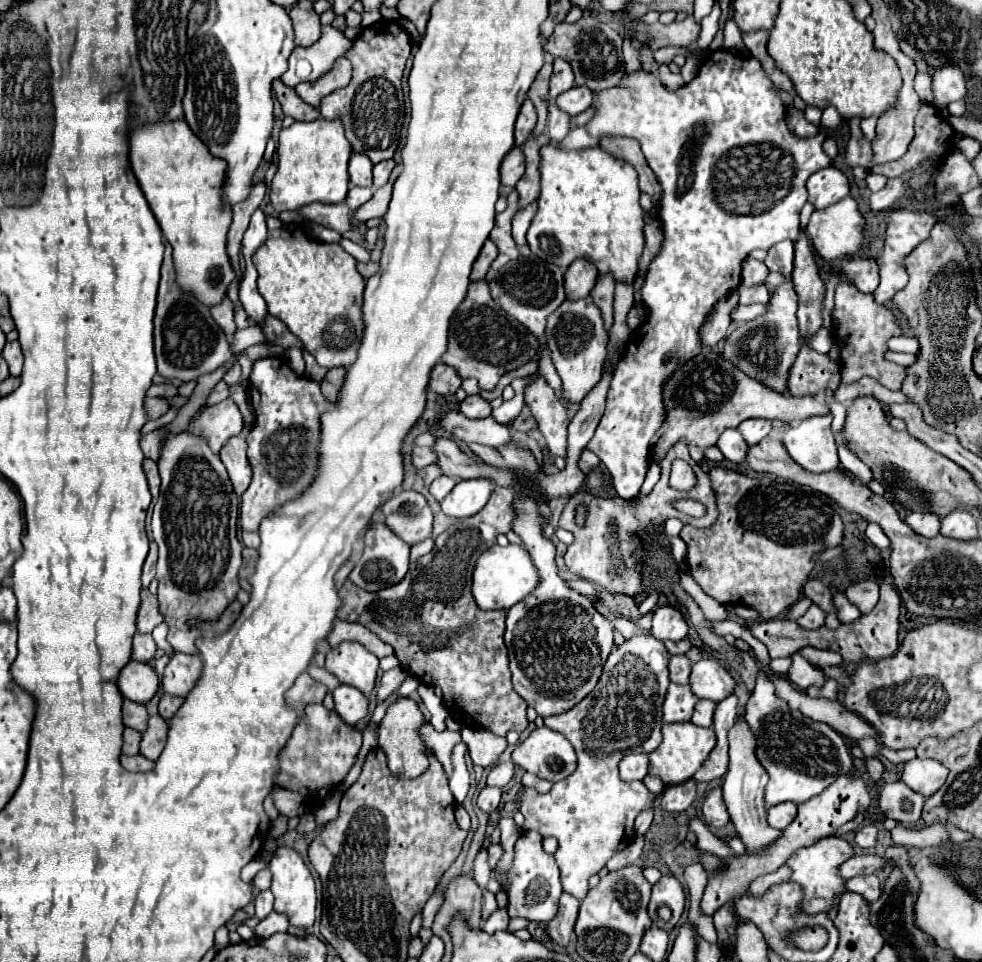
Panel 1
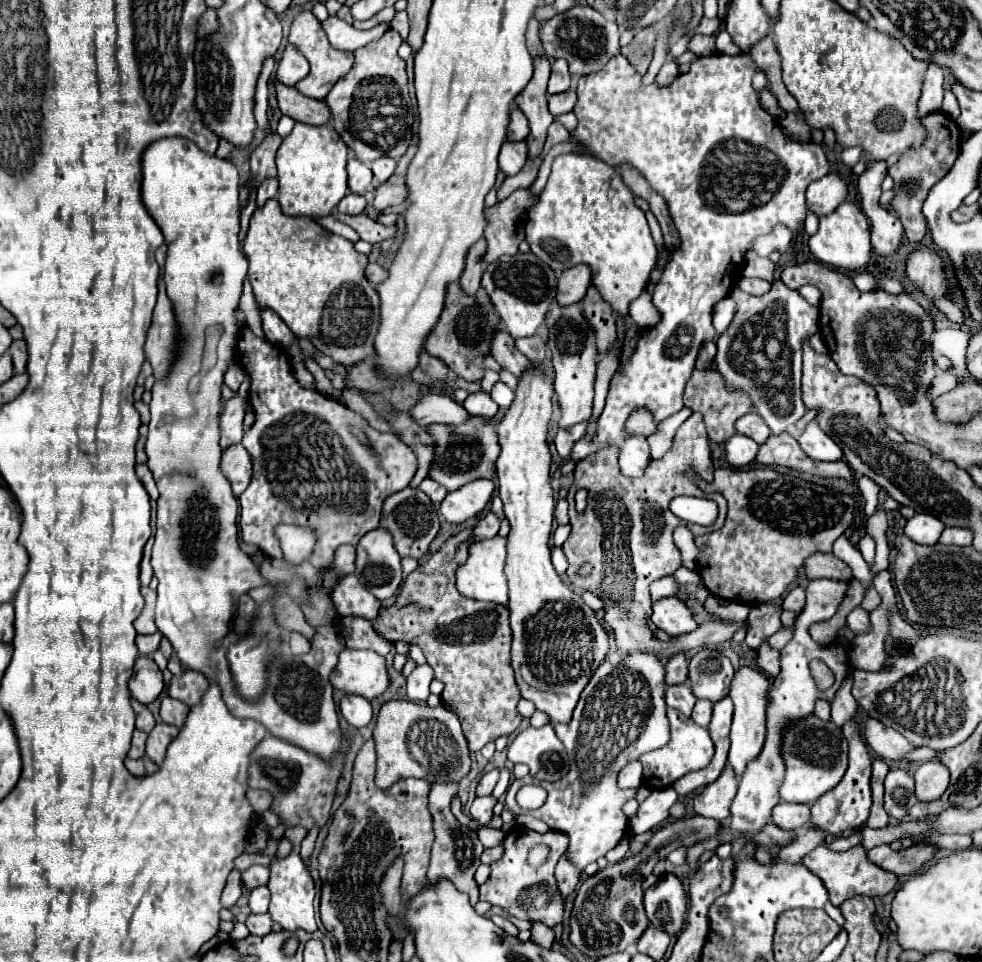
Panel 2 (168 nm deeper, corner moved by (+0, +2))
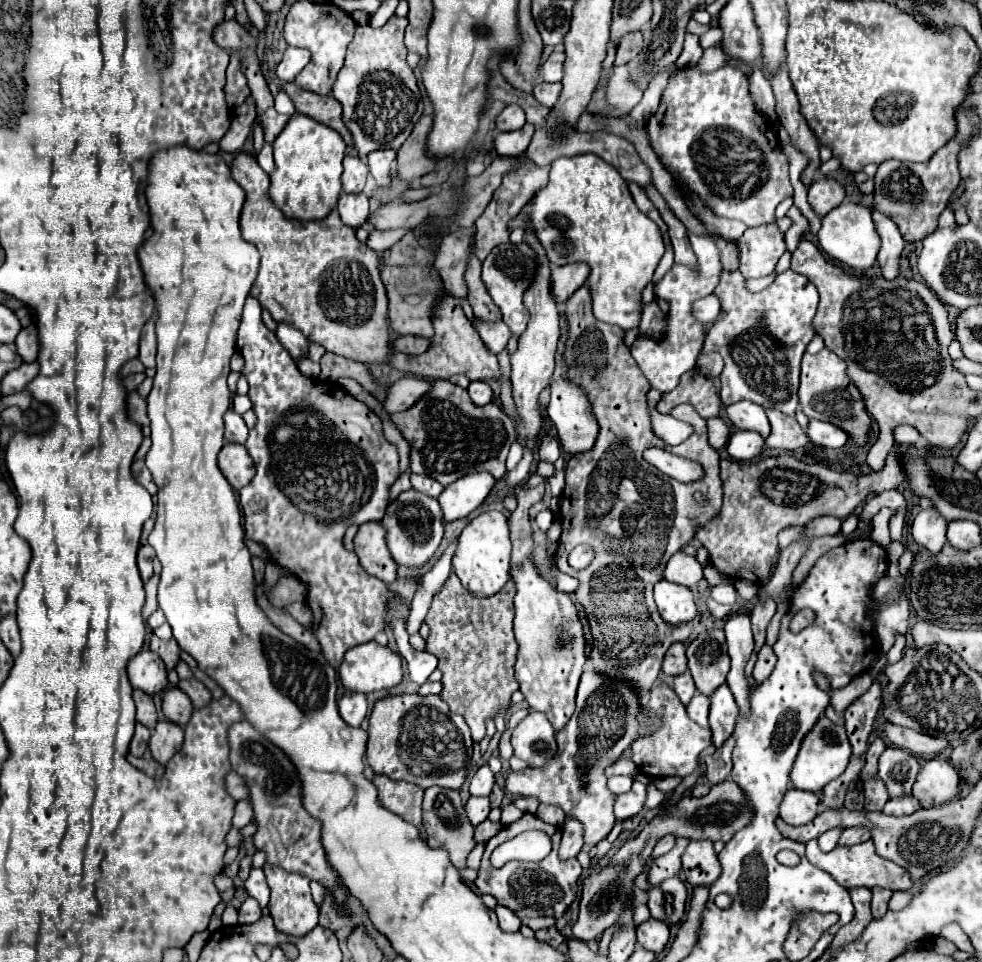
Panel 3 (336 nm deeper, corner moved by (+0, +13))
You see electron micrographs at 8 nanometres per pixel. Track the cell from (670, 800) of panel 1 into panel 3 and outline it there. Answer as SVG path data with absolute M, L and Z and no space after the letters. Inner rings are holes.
M634 782L630 792L620 794L616 798L616 802L614 802L614 816L618 820L628 820L628 818L640 814L646 808L644 802L646 802L646 784Z

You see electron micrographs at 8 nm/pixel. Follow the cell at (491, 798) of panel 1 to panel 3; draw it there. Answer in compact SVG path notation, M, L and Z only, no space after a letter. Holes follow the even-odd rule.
M470 796L470 800L466 802L466 814L474 826L484 822L488 818L488 812L490 812L490 800L486 796Z

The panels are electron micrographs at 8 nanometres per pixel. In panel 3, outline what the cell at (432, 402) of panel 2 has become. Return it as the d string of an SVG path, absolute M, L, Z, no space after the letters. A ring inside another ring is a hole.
M402 378L394 382L388 388L388 398L386 398L388 414L404 412L406 408L412 408L422 396L426 396L428 388L430 388L430 382L420 378Z

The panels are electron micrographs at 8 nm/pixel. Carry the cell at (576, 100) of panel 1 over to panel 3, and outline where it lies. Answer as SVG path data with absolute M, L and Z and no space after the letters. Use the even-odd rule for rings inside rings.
M538 82L534 86L534 98L544 104L544 106L554 106L558 102L558 94L562 92L562 84L548 84L548 82Z

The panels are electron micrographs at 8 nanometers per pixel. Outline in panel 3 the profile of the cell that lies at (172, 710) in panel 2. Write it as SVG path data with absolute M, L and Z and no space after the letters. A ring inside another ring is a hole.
M168 688L164 692L164 700L162 700L162 712L164 716L178 724L178 726L186 726L188 720L190 720L190 714L192 714L192 702L186 694L182 694L178 688Z

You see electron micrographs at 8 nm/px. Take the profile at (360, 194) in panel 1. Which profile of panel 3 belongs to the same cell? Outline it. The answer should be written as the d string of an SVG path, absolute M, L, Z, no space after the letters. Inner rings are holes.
M342 192L336 208L344 224L348 224L350 228L360 228L368 216L368 196L364 192L358 194Z

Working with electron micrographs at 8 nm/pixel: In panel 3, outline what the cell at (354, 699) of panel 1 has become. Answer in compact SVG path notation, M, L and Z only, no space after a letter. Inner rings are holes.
M346 692L340 700L338 700L338 708L340 708L340 716L348 726L358 728L362 724L362 720L366 718L368 712L368 702L366 702L366 694L358 694L358 692Z

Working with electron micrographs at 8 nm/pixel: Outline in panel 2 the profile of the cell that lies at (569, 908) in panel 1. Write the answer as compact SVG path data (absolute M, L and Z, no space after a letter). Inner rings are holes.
M562 855L560 861L556 863L556 881L564 899L574 891L576 883L580 881L580 871L570 863L568 855Z

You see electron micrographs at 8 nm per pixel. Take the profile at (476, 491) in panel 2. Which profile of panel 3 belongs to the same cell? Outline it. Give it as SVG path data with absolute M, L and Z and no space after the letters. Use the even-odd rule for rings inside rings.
M486 472L466 474L456 482L452 482L450 486L446 486L438 498L444 512L444 520L450 522L450 520L466 518L472 510L476 510L484 502L492 486L494 486L494 478Z

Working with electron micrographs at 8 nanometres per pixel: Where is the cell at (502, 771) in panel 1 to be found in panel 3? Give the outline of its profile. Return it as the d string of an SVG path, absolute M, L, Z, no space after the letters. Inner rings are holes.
M486 764L486 766L478 768L478 772L474 774L474 778L470 782L470 794L472 796L488 796L492 792L492 786L494 786L494 772Z

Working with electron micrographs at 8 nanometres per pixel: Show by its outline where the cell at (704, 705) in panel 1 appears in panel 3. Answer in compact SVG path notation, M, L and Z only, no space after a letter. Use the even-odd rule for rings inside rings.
M694 694L694 698L690 700L690 704L686 706L688 716L698 722L700 726L708 728L708 706L710 706L710 698L704 694Z

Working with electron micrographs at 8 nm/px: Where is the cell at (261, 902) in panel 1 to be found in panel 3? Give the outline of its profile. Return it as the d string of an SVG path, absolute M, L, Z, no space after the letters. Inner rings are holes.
M252 868L252 872L250 872L248 880L244 882L244 886L246 886L248 894L250 894L252 898L256 898L262 908L268 904L270 888L268 888L268 884L266 884L266 878L264 878L262 868Z

